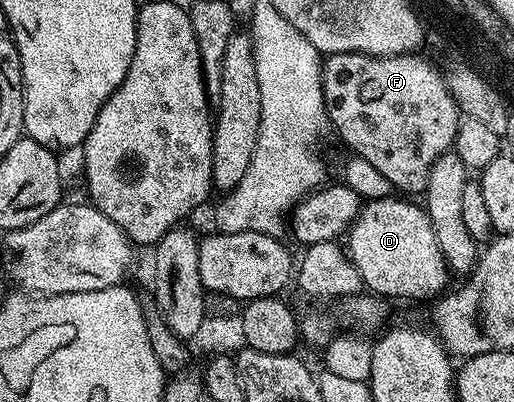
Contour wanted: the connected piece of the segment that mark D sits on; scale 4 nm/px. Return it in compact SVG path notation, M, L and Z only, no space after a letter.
M397 195L380 197L378 201L365 201L361 213L347 230L347 252L359 271L362 286L378 293L373 294L378 298L433 299L451 280L449 268L445 266L443 259L443 251L439 251L439 243L431 227L431 219L420 204L412 205L409 201L412 200L402 199Z

